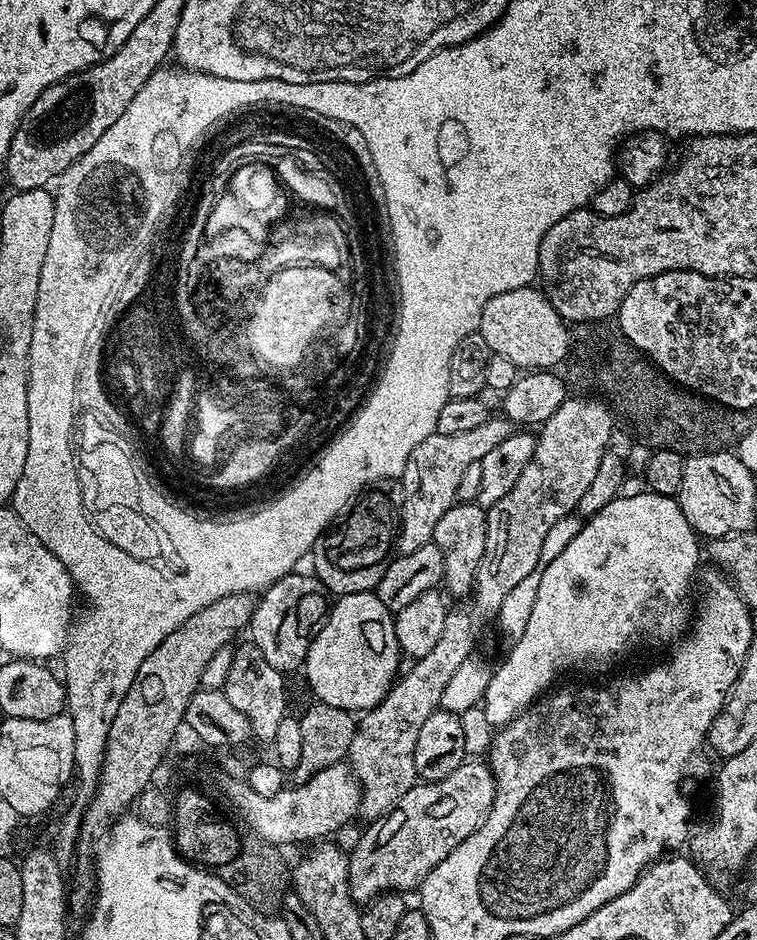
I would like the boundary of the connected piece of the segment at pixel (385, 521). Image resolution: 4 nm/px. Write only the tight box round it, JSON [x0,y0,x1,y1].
[311,480,400,597]

